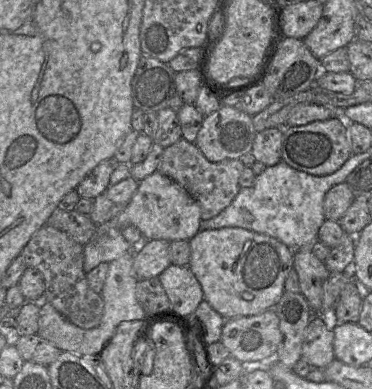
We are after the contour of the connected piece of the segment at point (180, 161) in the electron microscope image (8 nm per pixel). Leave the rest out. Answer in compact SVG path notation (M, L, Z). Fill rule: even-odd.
M181 138L164 148L158 171L181 185L201 207L201 220L220 214L234 200L240 190L239 178L245 166L240 159L210 162L195 143Z

